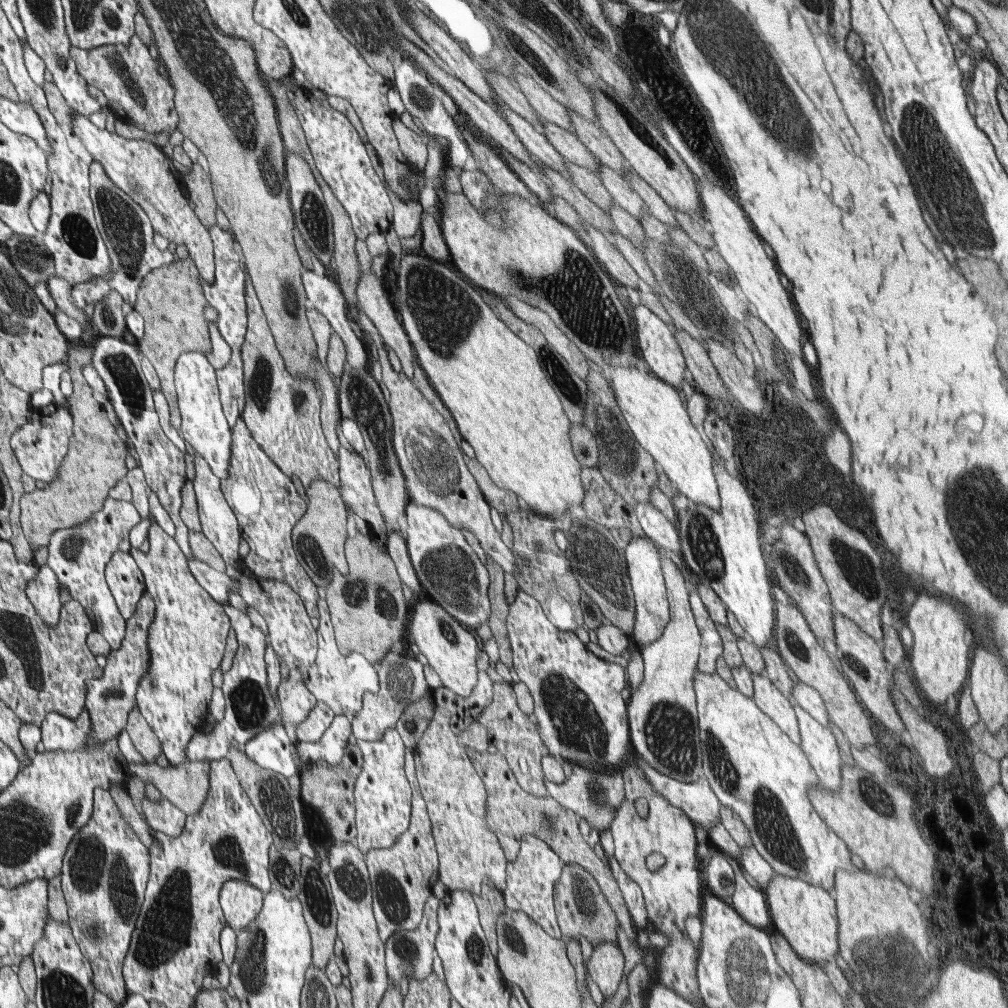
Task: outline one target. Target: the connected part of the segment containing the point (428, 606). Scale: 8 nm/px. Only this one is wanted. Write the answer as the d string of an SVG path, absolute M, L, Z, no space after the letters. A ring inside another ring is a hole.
M420 598L413 602L414 610L410 612L410 640L428 660L428 664L434 668L444 687L454 691L460 696L470 696L472 688L476 684L476 654L478 644L476 638L466 632L456 618L453 618L442 605L426 598Z

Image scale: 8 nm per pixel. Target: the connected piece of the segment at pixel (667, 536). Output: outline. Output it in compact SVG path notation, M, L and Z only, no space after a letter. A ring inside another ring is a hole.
M638 502L633 506L638 522L652 542L664 547L667 552L675 552L683 558L682 546L678 530L672 522L668 521L662 511L658 510L652 503Z

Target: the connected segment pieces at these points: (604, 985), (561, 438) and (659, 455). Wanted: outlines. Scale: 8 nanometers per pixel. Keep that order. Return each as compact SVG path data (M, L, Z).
M607 941L593 947L586 969L606 998L618 990L624 976L624 967L624 954L617 946Z
M413 253L413 256L406 256L400 261L400 268L397 272L398 282L396 282L396 290L392 294L392 305L397 312L397 317L402 323L404 333L407 334L410 340L410 345L414 352L418 364L426 373L428 381L433 386L436 394L442 399L446 408L456 420L458 430L466 442L469 442L474 448L475 458L484 466L487 474L492 478L492 481L505 490L512 491L524 507L533 510L534 512L548 517L556 516L564 519L564 514L570 512L573 506L582 507L582 499L584 499L584 490L581 482L582 464L576 460L574 452L572 452L572 444L570 444L570 425L572 422L568 420L566 413L562 409L562 404L554 393L554 388L550 384L552 380L552 372L550 368L546 368L546 360L542 360L542 352L538 352L538 348L534 348L532 344L526 344L526 340L522 340L522 336L518 336L516 332L512 332L504 322L500 322L496 318L494 310L490 308L491 299L488 298L484 288L478 288L478 284L470 283L467 276L462 276L462 272L454 272L454 268L450 268L450 264L434 262L431 257L421 257Z
M608 366L608 370L610 372L603 372L612 378L609 385L614 390L613 396L634 438L650 453L674 488L686 496L688 502L706 505L718 511L722 502L714 469L714 452L710 456L710 450L698 434L689 412L682 408L678 392L656 375L648 372L642 374L633 366Z

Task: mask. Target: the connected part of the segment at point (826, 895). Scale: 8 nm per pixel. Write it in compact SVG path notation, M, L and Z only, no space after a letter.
M776 872L764 888L765 890L762 889L762 892L765 894L767 904L769 904L769 912L773 920L772 928L783 934L798 956L804 962L819 964L819 966L823 966L830 959L836 960L837 953L840 954L840 944L838 944L838 918L836 918L836 904L833 894L824 888L814 887L800 879L790 878Z

